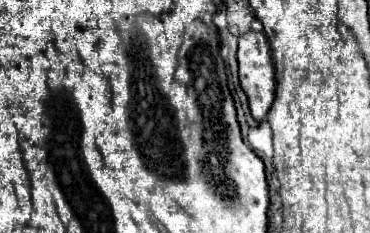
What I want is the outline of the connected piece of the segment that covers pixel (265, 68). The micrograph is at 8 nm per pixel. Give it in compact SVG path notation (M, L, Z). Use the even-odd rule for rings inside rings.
M250 30L240 36L238 64L240 64L240 84L248 96L252 118L260 122L266 118L276 98L276 78L274 78L276 68L264 32Z

